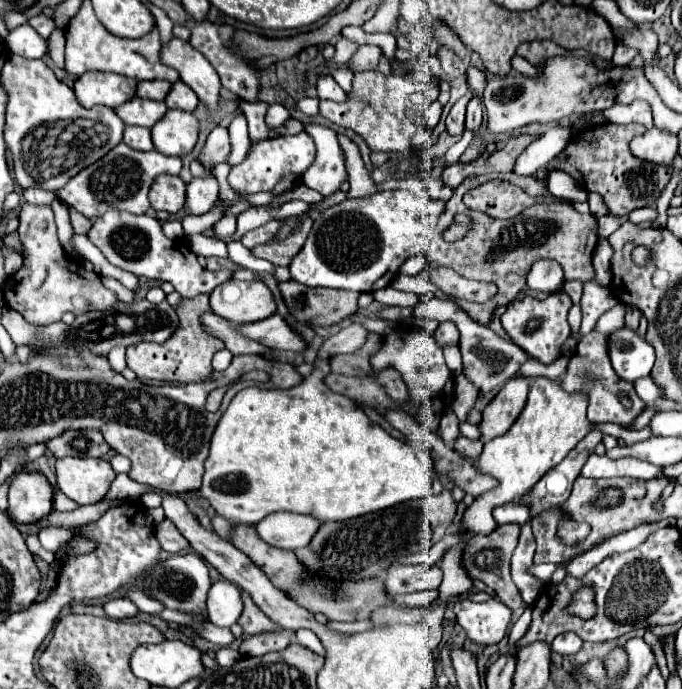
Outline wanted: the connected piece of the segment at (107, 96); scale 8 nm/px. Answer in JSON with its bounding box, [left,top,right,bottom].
[74,71,138,109]

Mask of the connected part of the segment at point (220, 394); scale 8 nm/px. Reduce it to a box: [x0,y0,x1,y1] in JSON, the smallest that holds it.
[205,388,227,411]

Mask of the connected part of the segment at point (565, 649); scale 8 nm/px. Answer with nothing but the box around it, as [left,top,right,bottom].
[552,633,584,655]

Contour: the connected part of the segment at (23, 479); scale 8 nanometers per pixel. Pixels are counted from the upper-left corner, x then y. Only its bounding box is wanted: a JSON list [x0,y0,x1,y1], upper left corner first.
[8,473,54,523]

